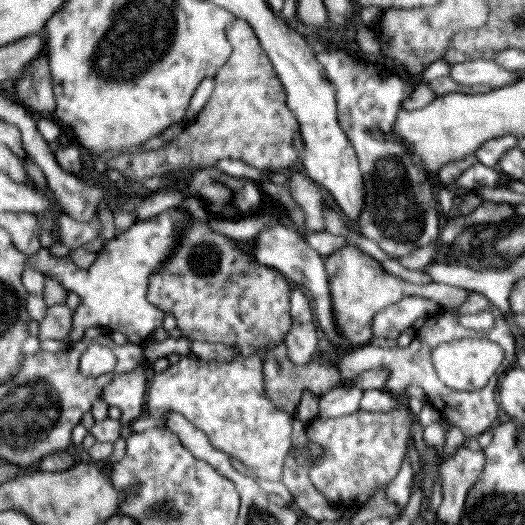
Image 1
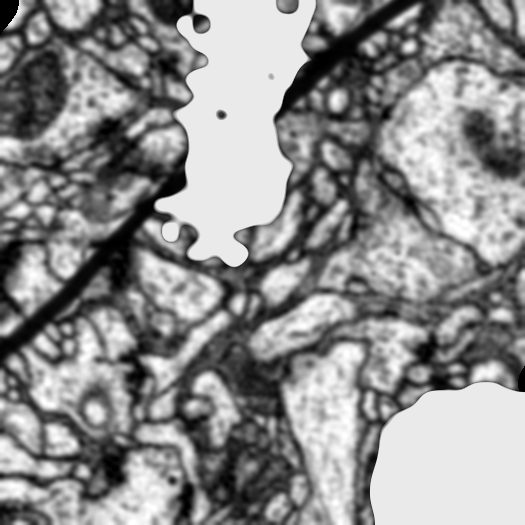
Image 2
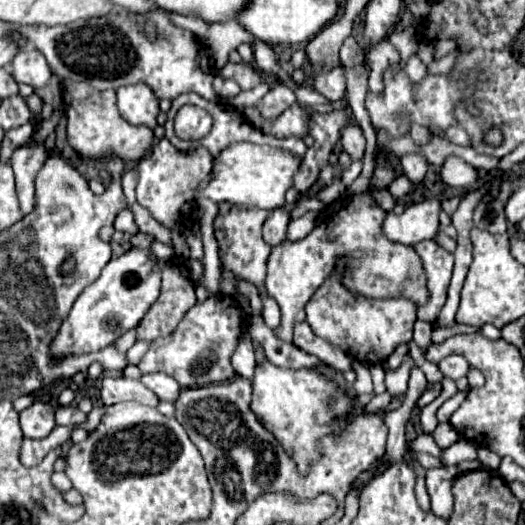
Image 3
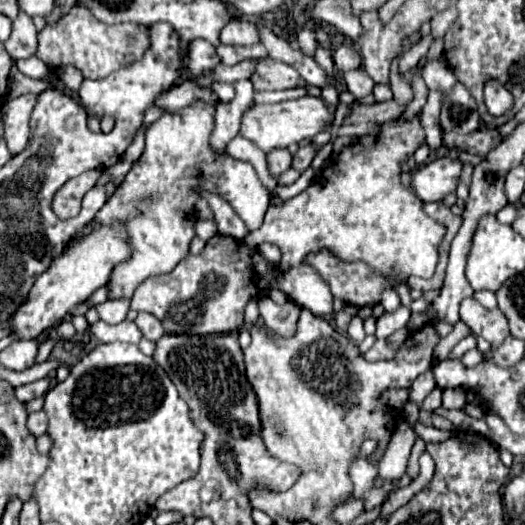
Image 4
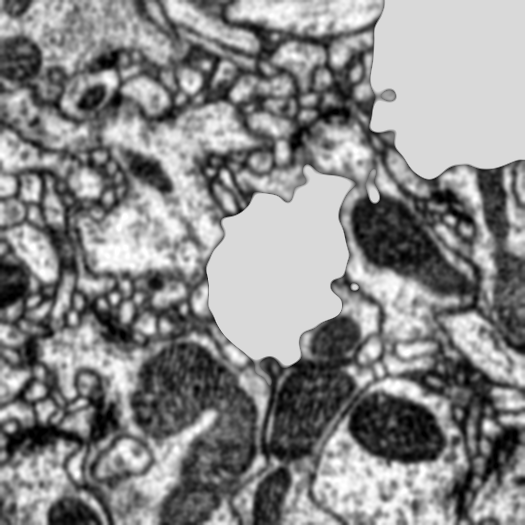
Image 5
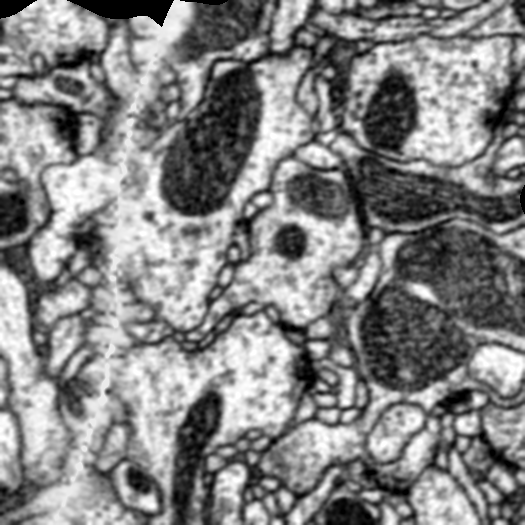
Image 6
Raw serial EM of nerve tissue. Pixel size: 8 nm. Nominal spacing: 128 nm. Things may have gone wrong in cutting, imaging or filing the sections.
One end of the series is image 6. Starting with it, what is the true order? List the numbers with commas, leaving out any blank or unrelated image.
6, 5, 4, 3, 2, 1

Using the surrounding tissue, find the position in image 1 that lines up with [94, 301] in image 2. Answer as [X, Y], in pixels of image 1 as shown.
[378, 384]

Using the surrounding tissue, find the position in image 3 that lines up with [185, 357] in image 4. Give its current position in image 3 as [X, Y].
[194, 412]

